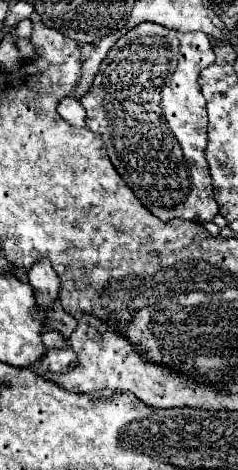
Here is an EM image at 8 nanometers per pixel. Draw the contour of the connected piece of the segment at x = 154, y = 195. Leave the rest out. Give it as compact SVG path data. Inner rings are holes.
M139 23L129 29L107 53L91 91L81 97L87 111L87 127L101 135L107 155L123 181L133 189L141 203L161 221L187 219L211 221L219 207L213 199L213 183L205 159L207 145L207 111L205 97L197 83L199 71L215 59L209 37L205 33L179 33L157 23ZM159 117L163 117L163 133L159 133Z

